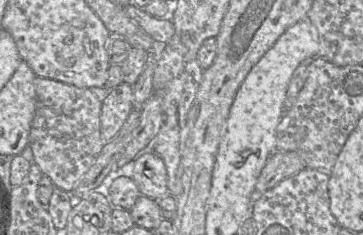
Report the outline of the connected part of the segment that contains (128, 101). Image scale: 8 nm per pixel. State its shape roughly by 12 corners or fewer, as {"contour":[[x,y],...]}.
{"contour":[[133,85],[108,91],[100,115],[103,141],[118,133],[133,109]]}

